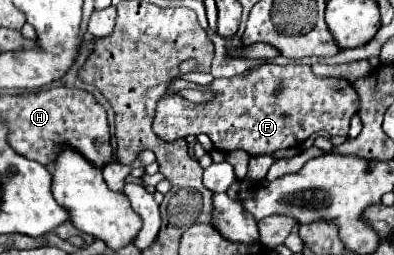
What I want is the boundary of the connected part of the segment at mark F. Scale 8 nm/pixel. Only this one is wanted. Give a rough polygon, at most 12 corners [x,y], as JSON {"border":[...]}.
{"border":[[267,63],[205,89],[173,81],[153,129],[253,157],[345,137],[359,97],[309,65]]}

